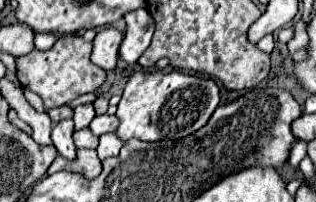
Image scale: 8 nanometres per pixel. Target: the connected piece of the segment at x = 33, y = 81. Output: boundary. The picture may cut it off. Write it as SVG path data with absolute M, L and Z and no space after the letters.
M67 34L61 36L53 48L49 50L33 50L25 56L17 58L17 78L23 88L35 92L37 96L43 98L43 104L47 110L55 106L63 106L71 102L73 98L95 92L103 82L105 82L105 70L95 66L89 56L91 56L93 44L85 42L83 36L79 34Z

